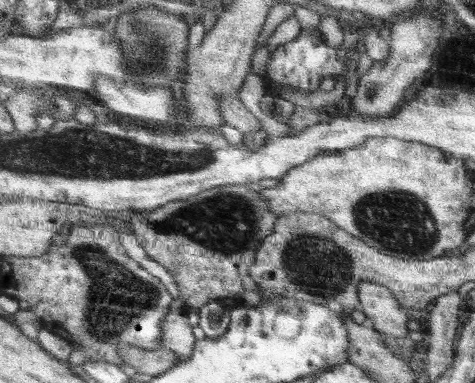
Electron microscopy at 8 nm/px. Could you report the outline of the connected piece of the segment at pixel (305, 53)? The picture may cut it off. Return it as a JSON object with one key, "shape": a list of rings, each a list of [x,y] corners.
{"shape":[[[301,31],[294,41],[280,43],[270,55],[265,67],[266,72],[262,77],[266,86],[269,83],[284,84],[284,86],[291,86],[292,90],[314,92],[320,88],[321,81],[325,77],[338,76],[347,70],[346,49],[343,46],[330,48],[322,40],[319,32]]]}

